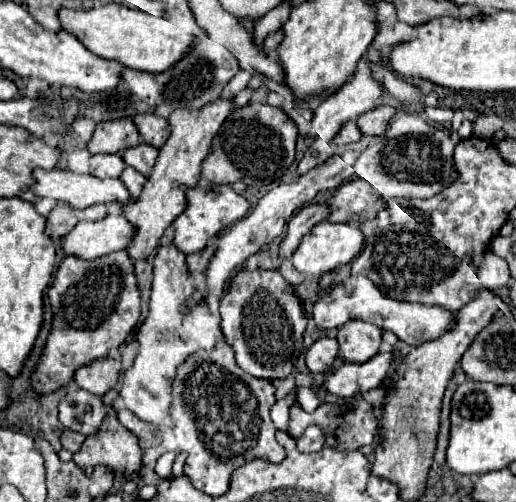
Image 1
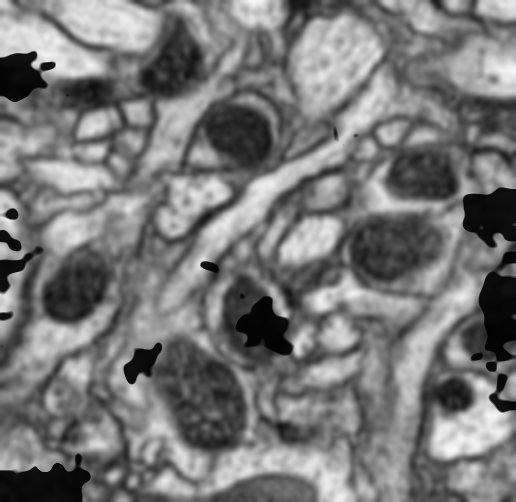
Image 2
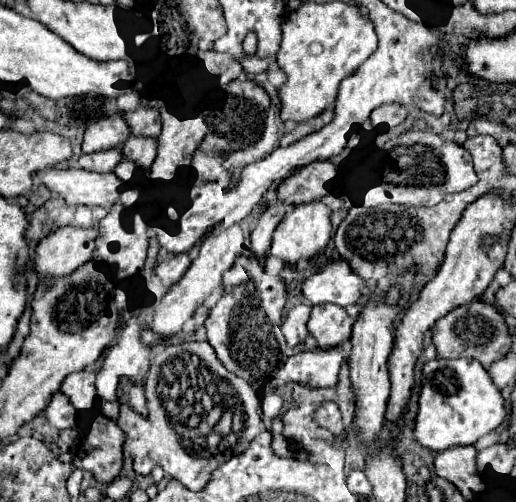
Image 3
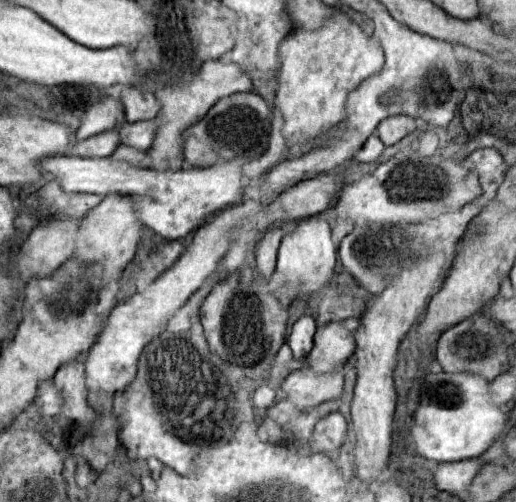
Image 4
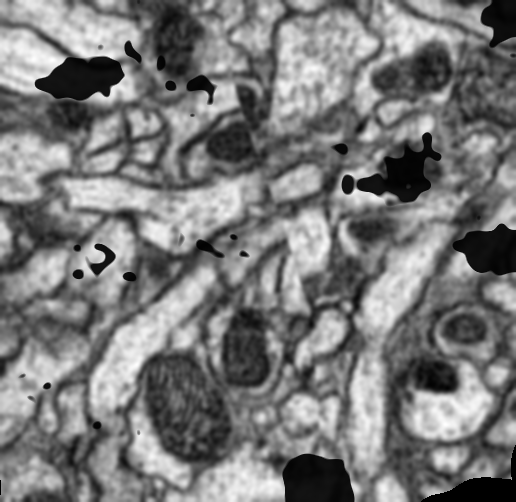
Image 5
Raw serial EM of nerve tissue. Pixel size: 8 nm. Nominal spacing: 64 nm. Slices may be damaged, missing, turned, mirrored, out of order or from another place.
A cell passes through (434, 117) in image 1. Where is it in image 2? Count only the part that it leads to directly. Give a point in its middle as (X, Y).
(382, 100)

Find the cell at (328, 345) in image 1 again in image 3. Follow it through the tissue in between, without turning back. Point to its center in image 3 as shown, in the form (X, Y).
(295, 329)

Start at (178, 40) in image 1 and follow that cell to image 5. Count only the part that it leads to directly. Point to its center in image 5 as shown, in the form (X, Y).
(101, 40)

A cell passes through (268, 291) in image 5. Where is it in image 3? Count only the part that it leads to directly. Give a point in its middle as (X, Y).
(261, 237)

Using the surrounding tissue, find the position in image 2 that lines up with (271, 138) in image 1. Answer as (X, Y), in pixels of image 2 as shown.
(256, 126)

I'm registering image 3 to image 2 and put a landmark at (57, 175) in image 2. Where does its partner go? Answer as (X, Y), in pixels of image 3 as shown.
(63, 188)

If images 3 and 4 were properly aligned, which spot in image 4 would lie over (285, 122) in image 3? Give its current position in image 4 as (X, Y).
(291, 135)

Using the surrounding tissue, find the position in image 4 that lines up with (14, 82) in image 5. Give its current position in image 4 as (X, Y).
(11, 64)

